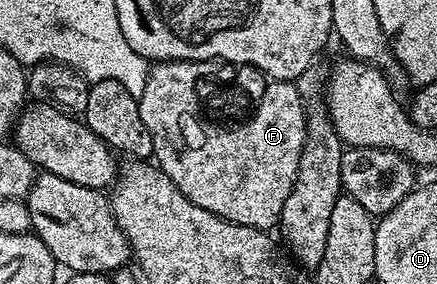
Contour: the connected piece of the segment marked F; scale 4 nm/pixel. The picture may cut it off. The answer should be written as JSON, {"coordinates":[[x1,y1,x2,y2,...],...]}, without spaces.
{"coordinates":[[178,62,156,63,147,73,145,90,137,99,141,119,153,138,154,163,175,183,177,190,181,190,189,202,201,206,201,210,209,210,213,215,241,226,274,229,282,214,282,206,293,190,306,140,304,101,297,88,292,81,275,80,275,88,267,92,267,100,263,100,263,108,259,108,259,116,255,116,255,124,247,124,247,128,239,128,239,132,219,132,219,128,207,128,207,124,195,120,191,80,195,80,195,72,181,67]]}

